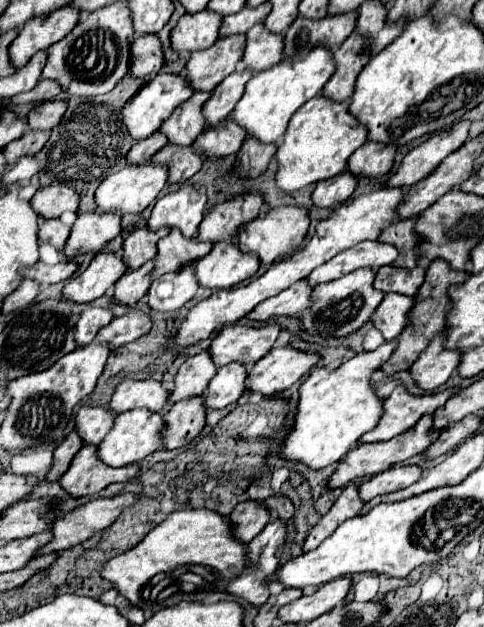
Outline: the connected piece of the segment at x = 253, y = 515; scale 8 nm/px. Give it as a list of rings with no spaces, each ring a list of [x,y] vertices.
[[[246,500],[234,508],[230,520],[234,522],[236,538],[248,544],[270,522],[270,510],[256,500]]]

